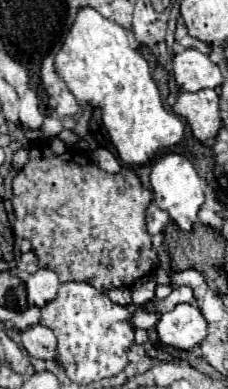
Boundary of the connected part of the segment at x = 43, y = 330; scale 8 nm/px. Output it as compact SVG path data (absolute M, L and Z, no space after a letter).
M32 326L26 332L22 332L22 344L26 352L40 360L56 360L56 336L46 326Z

